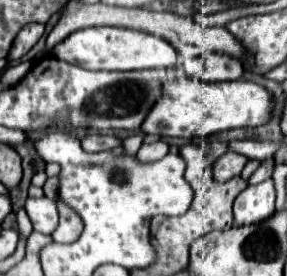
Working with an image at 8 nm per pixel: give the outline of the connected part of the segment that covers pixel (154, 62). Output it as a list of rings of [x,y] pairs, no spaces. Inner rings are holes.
[[[88,27],[74,31],[68,39],[52,49],[54,57],[80,65],[84,69],[102,71],[134,71],[134,69],[168,69],[178,67],[178,51],[162,37],[124,27]]]

